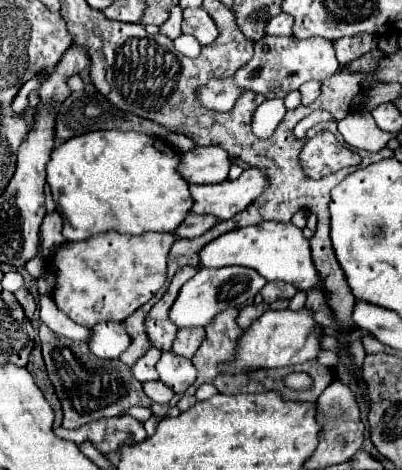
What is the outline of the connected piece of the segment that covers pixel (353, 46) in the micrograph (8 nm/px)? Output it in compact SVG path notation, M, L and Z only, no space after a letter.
M360 34L360 36L354 36L354 38L336 40L334 48L336 48L336 56L338 56L340 66L346 66L348 62L360 58L362 54L372 52L374 44L376 44L376 38L370 36L370 34Z

